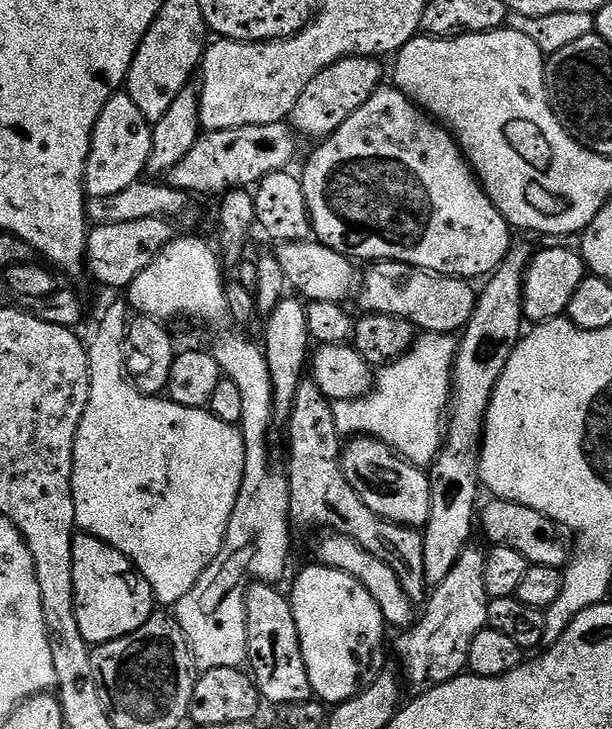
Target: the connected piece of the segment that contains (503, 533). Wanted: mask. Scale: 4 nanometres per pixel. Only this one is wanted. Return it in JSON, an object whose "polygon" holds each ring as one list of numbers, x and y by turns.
{"polygon":[[489,499,489,504,479,509,478,528,484,531,489,545,505,544,510,550,518,550,529,565,554,566,563,569,570,559,570,544,564,541,565,533,546,514,538,514,538,510,530,510,530,506,522,506,509,500]]}

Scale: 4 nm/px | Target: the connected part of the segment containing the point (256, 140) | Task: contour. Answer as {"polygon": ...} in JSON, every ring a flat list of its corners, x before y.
{"polygon":[[284,122,204,132,198,142,194,142,190,154,167,173,166,180,183,192,216,198,231,188,255,186,266,174,285,171,296,156,296,143,296,133]]}

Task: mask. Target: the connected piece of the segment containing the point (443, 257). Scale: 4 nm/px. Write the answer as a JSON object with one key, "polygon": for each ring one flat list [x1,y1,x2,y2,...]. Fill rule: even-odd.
{"polygon":[[381,86,377,88,373,96,366,102,366,106,358,106,342,126,333,132,327,140,319,141,315,145,312,157,308,165,302,171,302,183,304,185,304,197,308,207,308,217,312,219,312,236,319,243,325,244,330,250,347,256,353,261,361,262,391,262,394,264,409,264,415,268,424,268,428,272,437,272,443,276,459,276,461,278,487,278,495,272,498,265,504,261,506,254,512,249,514,243,513,229,502,218,500,211,490,202,490,198,484,193,484,187,476,179,476,173,472,171,464,153,460,151,460,145,452,139,452,133,441,126,427,112,413,104,399,88,395,86]]}

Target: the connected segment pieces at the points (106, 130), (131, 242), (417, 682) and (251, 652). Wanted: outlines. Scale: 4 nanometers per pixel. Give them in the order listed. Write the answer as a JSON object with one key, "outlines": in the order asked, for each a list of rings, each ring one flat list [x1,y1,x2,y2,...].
{"outlines":[[[121,90,106,102,102,114,98,114,98,122,94,126,94,134,90,142,90,154,84,171,84,190,91,198,110,198,110,194,118,194,126,190,126,186,134,186,148,171,150,158,150,138,152,137,152,124,134,106,134,98,130,98,127,91]],[[158,217,138,218,138,222,118,222,117,224,98,224,88,234,88,254,86,272,100,284,108,288,127,288,158,258,160,250,174,238,173,225]],[[468,547,462,558,454,562,450,575,431,589,416,623,401,635,404,637,396,644,399,671,409,693,429,692,456,676,465,675,470,658,470,642,474,642,477,634,488,627,486,552,483,547,476,547]],[[257,582,250,585,246,598,246,664,261,697,267,703,269,700,273,706,313,699,310,674,306,674,306,662,302,658,302,646,298,642,298,626,294,626,292,602,278,589,271,584]]]}

